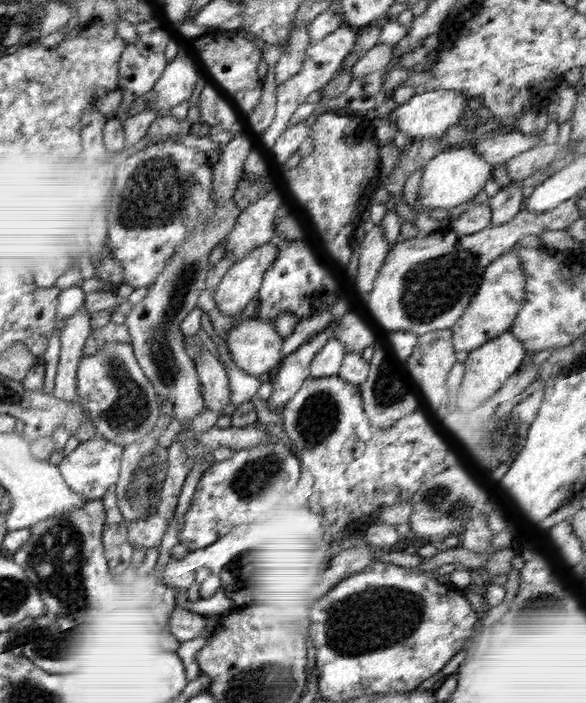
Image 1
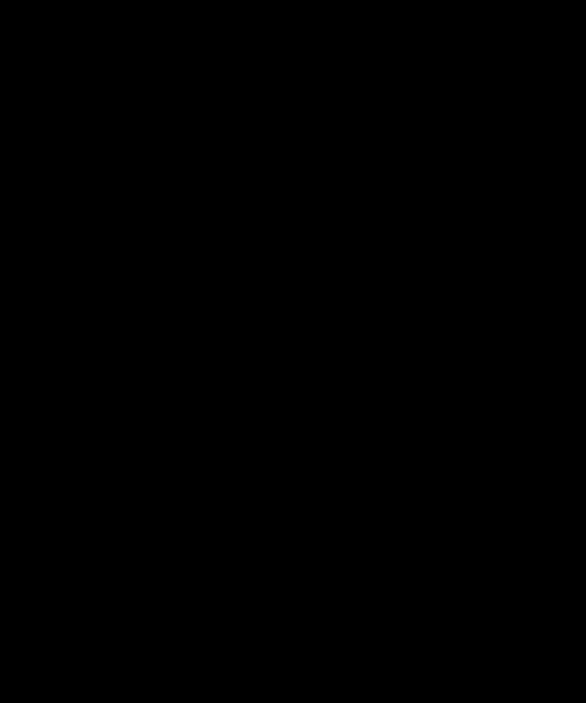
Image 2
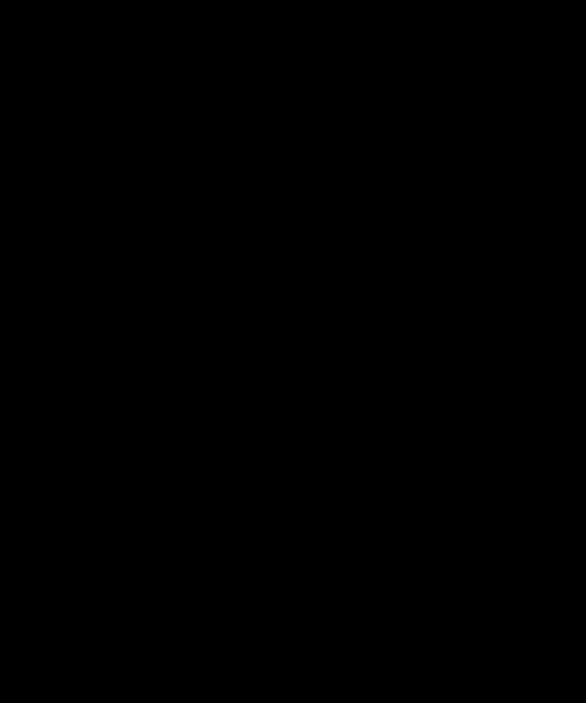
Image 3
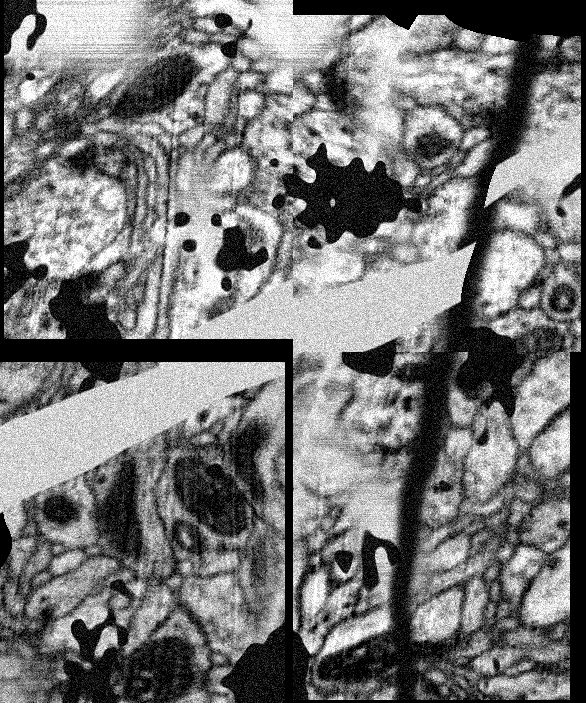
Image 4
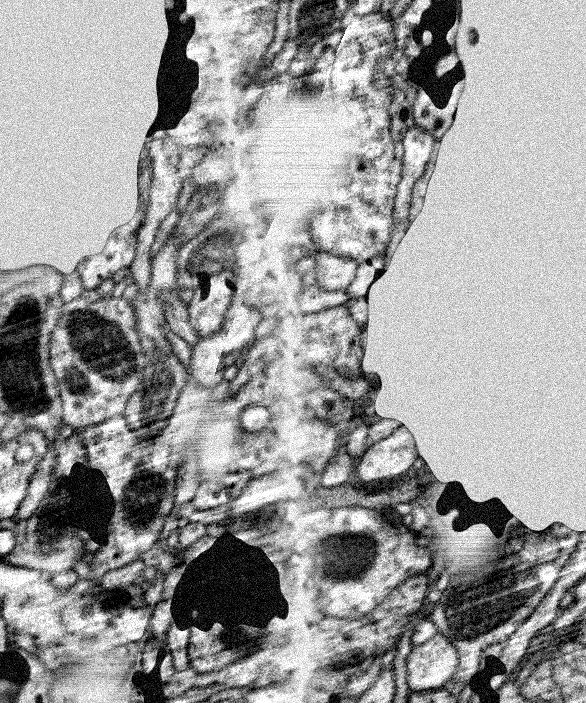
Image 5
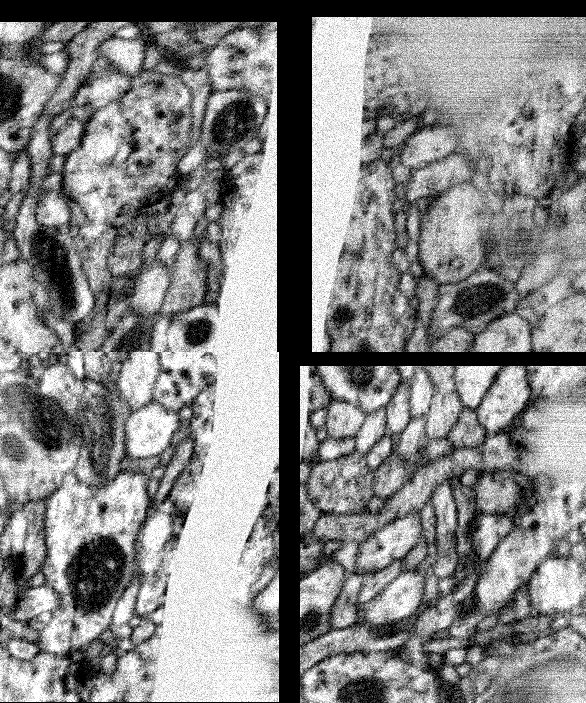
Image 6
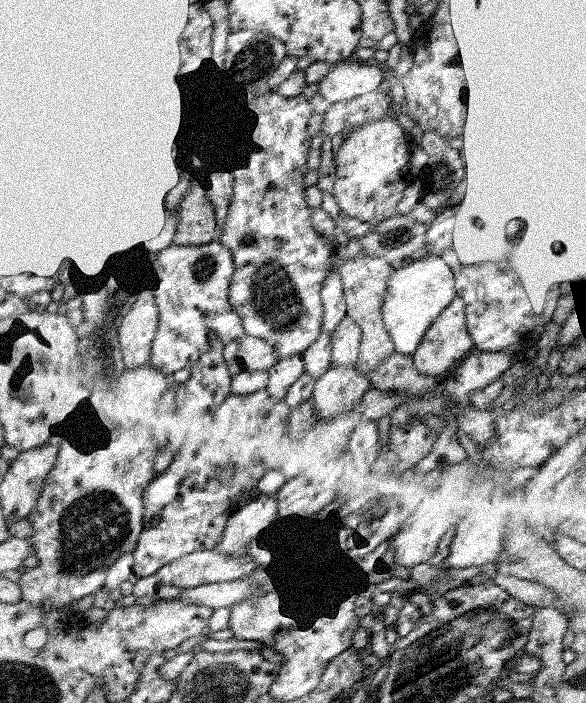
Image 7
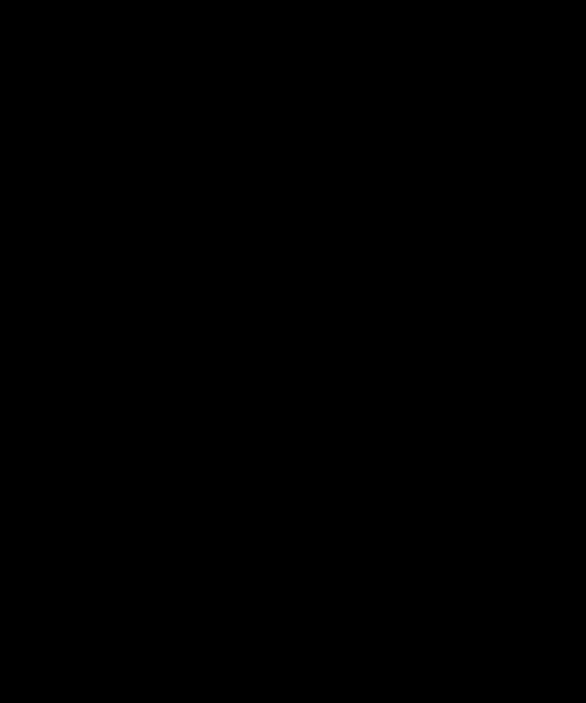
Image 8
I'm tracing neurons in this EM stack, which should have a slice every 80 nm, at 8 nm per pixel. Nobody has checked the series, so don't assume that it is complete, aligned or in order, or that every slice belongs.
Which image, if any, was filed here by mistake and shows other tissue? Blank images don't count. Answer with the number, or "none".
none

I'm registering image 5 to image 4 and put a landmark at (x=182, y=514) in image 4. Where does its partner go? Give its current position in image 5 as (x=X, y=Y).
(x=78, y=363)

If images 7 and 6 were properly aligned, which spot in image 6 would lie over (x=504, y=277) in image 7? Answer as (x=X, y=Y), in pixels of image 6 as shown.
(x=579, y=328)

